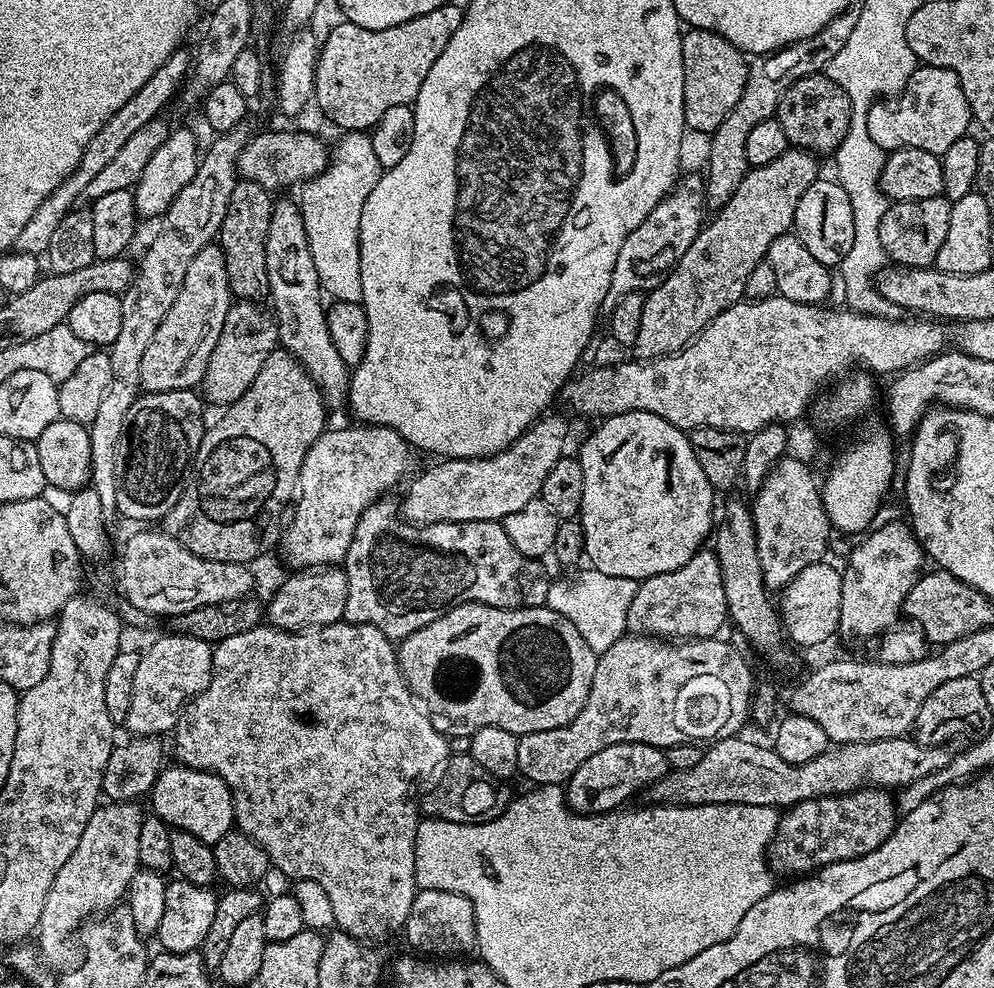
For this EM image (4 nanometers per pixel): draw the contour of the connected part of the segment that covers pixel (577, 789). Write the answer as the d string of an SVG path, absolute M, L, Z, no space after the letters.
M622 742L614 746L606 746L606 750L598 750L598 754L593 754L588 761L582 762L582 766L578 766L578 770L574 770L574 774L567 780L566 799L568 807L571 811L578 812L582 816L599 816L615 812L623 809L627 805L624 803L631 796L638 795L640 791L641 795L669 771L668 753L665 749L646 746L642 742Z

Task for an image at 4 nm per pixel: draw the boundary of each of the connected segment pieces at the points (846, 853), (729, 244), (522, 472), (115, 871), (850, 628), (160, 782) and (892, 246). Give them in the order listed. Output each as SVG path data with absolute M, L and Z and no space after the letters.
M864 786L842 796L819 796L798 802L781 815L774 838L768 844L768 867L784 878L815 874L821 868L857 860L882 846L898 823L898 804L887 787Z
M789 147L782 158L766 166L749 167L738 190L701 228L690 250L678 258L672 273L644 297L642 323L634 351L640 358L680 352L718 314L745 299L746 278L754 266L765 263L774 238L789 235L802 194L818 179L817 157L803 148Z
M552 414L541 415L540 419L528 428L514 441L510 447L499 452L496 456L485 456L483 460L449 460L447 458L441 459L436 462L433 468L428 468L412 485L408 488L408 493L404 496L404 504L402 500L402 516L405 521L413 524L437 524L438 522L482 522L483 520L499 520L503 521L510 514L522 510L522 506L529 504L531 500L539 497L542 490L542 482L546 482L546 474L550 474L550 470L554 470L554 462L558 462L566 454L564 448L568 444L568 424L560 416L548 416Z
M108 802L97 807L90 818L86 830L82 830L82 842L78 842L78 850L66 858L66 866L58 870L58 878L54 878L54 886L50 886L50 894L46 894L46 906L42 906L42 918L38 929L40 944L38 951L45 961L56 964L68 952L68 943L73 943L82 925L97 914L112 911L127 897L128 885L134 874L141 868L138 858L138 830L142 826L145 813L140 812L140 804L136 802Z
M907 523L884 524L880 529L869 531L864 540L848 556L848 565L842 568L842 610L840 611L839 631L852 636L880 636L897 627L904 611L904 599L922 575L926 564L926 553Z
M183 766L165 767L154 782L150 793L151 811L168 823L169 829L186 831L202 842L213 845L218 838L233 831L236 818L236 803L232 801L232 791L215 772L203 772L197 768Z
M943 195L921 200L898 200L889 203L886 214L882 214L882 246L889 261L902 268L930 268L946 242L946 233L950 227L951 203Z

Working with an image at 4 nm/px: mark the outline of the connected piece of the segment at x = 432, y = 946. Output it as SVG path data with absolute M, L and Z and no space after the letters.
M419 889L414 898L414 906L410 906L410 914L406 918L402 929L402 936L408 939L408 944L413 953L423 954L428 958L460 958L463 952L473 951L476 948L476 919L474 906L470 898L450 890Z

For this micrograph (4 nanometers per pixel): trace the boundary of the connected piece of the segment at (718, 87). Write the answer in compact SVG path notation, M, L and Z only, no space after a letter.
M689 27L681 35L682 70L684 71L684 122L689 129L711 134L726 114L738 106L742 90L746 90L749 57L726 38L705 28Z

